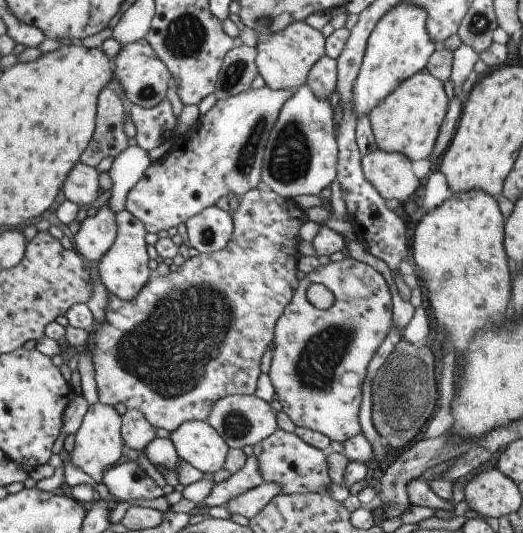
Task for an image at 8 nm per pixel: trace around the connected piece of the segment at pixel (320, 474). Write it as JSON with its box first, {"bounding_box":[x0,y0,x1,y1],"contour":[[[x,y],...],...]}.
{"bounding_box":[257,429,331,496],"contour":[[[276,429],[262,442],[262,452],[257,456],[257,463],[264,483],[276,483],[282,495],[320,493],[328,496],[331,485],[327,452],[306,444],[296,433],[287,433]]]}

